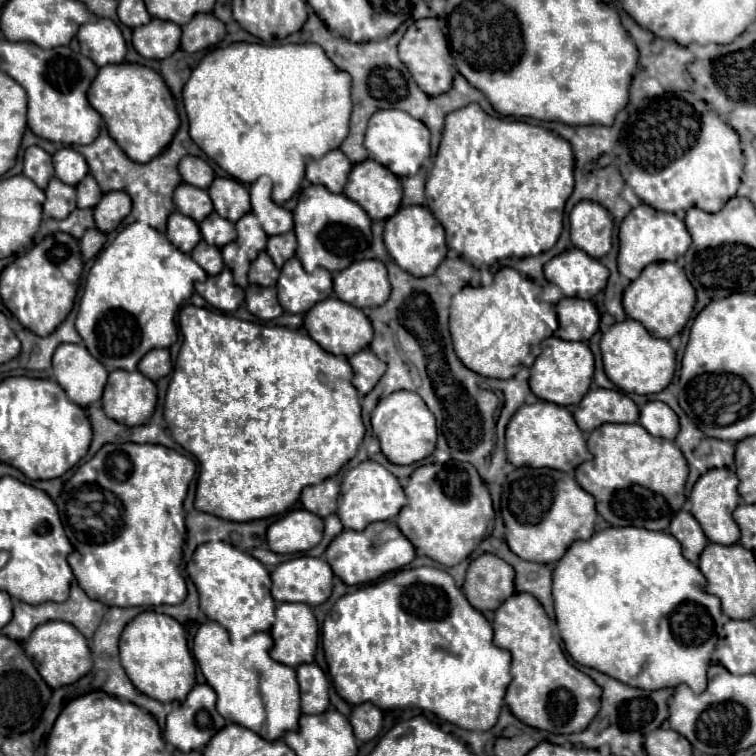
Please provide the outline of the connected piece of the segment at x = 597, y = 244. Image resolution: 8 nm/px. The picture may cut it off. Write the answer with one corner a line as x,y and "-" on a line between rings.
579,201
569,213
572,246
589,257
601,259
609,253
613,239
613,219
605,207
595,201

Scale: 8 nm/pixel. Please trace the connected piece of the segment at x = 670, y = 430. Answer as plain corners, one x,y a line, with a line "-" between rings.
647,401
641,409
639,423
655,437
673,441
679,431
679,421
673,409
663,401

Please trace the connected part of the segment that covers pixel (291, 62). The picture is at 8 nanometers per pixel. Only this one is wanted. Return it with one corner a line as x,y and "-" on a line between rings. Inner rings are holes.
231,43
227,47
217,47
213,51
209,51
201,63
193,69
189,81
183,87
183,105
189,117
189,133
191,139
199,145
201,151
205,151
205,155
209,159
213,159
221,169
225,169
231,177
235,177
241,183
253,183
257,181
261,175
267,175
273,179
273,201
277,205
283,205
287,199
291,199
297,189
301,187
301,181
305,177
305,163
309,159
319,159
321,155
339,149
341,143
345,141
347,133
349,133
349,115
351,115
351,97
349,97
349,89
351,89
351,77
345,71
339,71
331,59
323,53
323,49
315,43
305,43
305,45
279,45
279,47
271,47
271,45
261,45
261,43

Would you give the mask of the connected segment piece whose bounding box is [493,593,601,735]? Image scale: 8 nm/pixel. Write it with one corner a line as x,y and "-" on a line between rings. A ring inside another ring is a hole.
513,593
497,611
493,619
495,639
493,643
501,649
511,651
511,683
507,687
505,703
517,719
535,729
551,733
577,733
583,731
599,711
601,689
591,677
571,667
555,643
549,617
541,603
533,595
-
577,681
577,685
573,685
-
573,689
573,691
567,691

